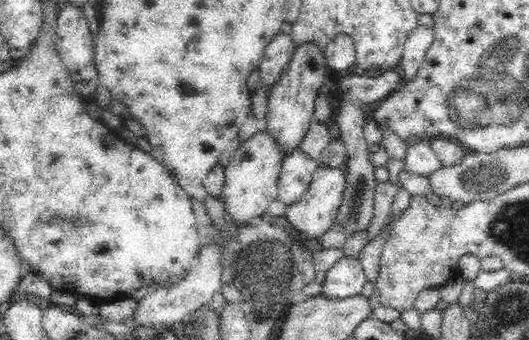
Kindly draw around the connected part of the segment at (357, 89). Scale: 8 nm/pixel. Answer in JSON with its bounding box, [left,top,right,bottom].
[335,68,402,237]

